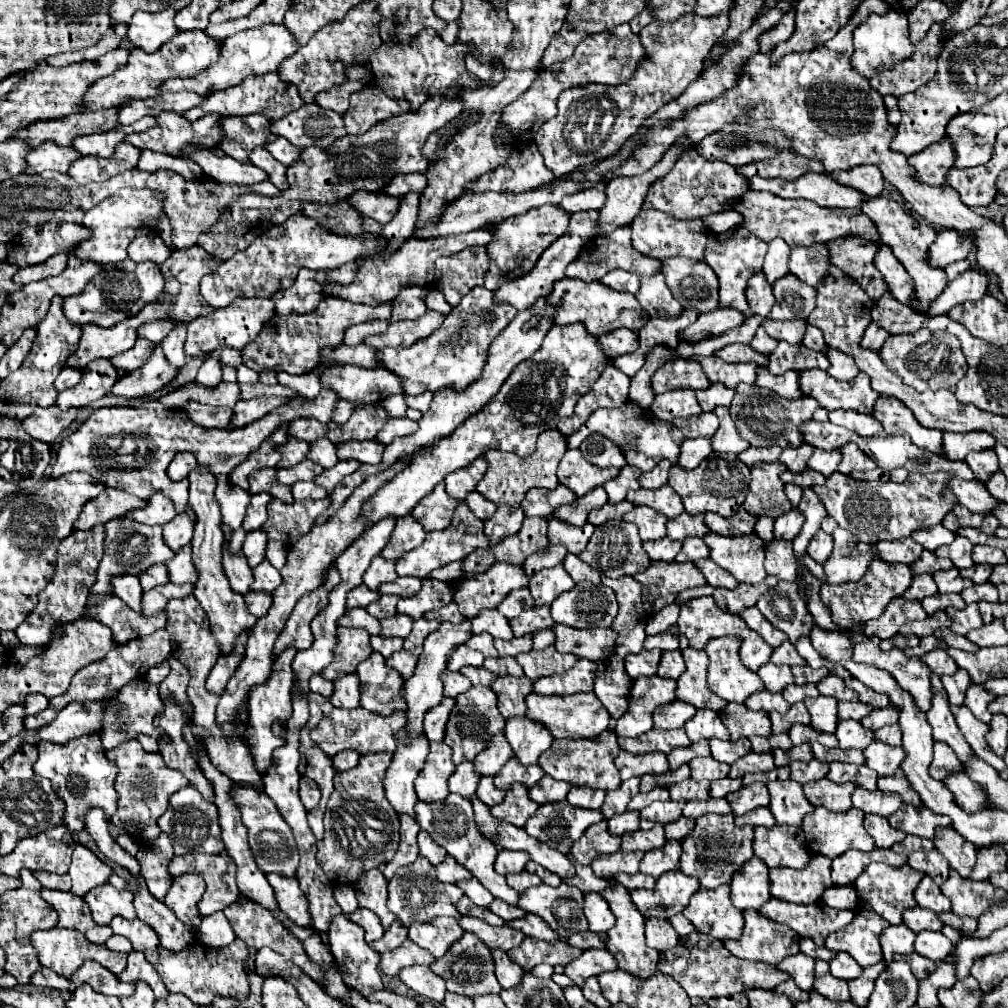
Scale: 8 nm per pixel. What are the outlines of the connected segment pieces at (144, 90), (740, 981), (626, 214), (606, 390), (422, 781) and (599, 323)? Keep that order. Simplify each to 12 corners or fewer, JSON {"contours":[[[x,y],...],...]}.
{"contours":[[[180,31],[158,53],[88,87],[86,109],[156,97],[170,77],[194,77],[218,61],[220,43]],[[690,933],[658,969],[688,997],[776,989],[790,975]],[[674,145],[648,173],[606,185],[598,231],[612,233],[640,213],[650,183],[672,171],[686,147]],[[612,361],[574,414],[558,423],[566,437],[576,433],[596,409],[622,407],[630,377]],[[430,743],[416,779],[420,801],[444,801],[454,773],[446,743]],[[560,279],[546,301],[554,325],[590,335],[638,333],[650,319],[632,293],[600,281]]]}

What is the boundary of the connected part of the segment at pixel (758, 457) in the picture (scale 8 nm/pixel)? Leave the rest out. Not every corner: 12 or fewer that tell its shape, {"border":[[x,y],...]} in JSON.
{"border":[[748,447],[738,455],[744,465],[776,461],[772,449]]}

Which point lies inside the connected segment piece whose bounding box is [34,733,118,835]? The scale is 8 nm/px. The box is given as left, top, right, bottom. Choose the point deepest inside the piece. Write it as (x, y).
(80, 773)

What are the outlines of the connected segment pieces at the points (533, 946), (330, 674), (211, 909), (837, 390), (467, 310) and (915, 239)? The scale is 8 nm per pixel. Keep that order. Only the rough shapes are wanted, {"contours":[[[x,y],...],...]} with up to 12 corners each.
{"contours":[[[526,937],[508,951],[524,971],[568,965],[582,955],[564,941]],[[338,627],[332,663],[320,673],[338,679],[370,657],[370,635]],[[186,853],[172,857],[178,877],[202,873],[202,915],[226,909],[238,899],[236,865],[228,855]],[[804,369],[802,395],[820,407],[872,413],[878,393],[870,377],[838,381]],[[472,289],[408,349],[378,349],[406,395],[466,389],[516,317]],[[866,197],[862,211],[876,223],[914,281],[926,315],[948,285],[944,269],[926,261],[936,229],[916,221],[888,197]]]}

